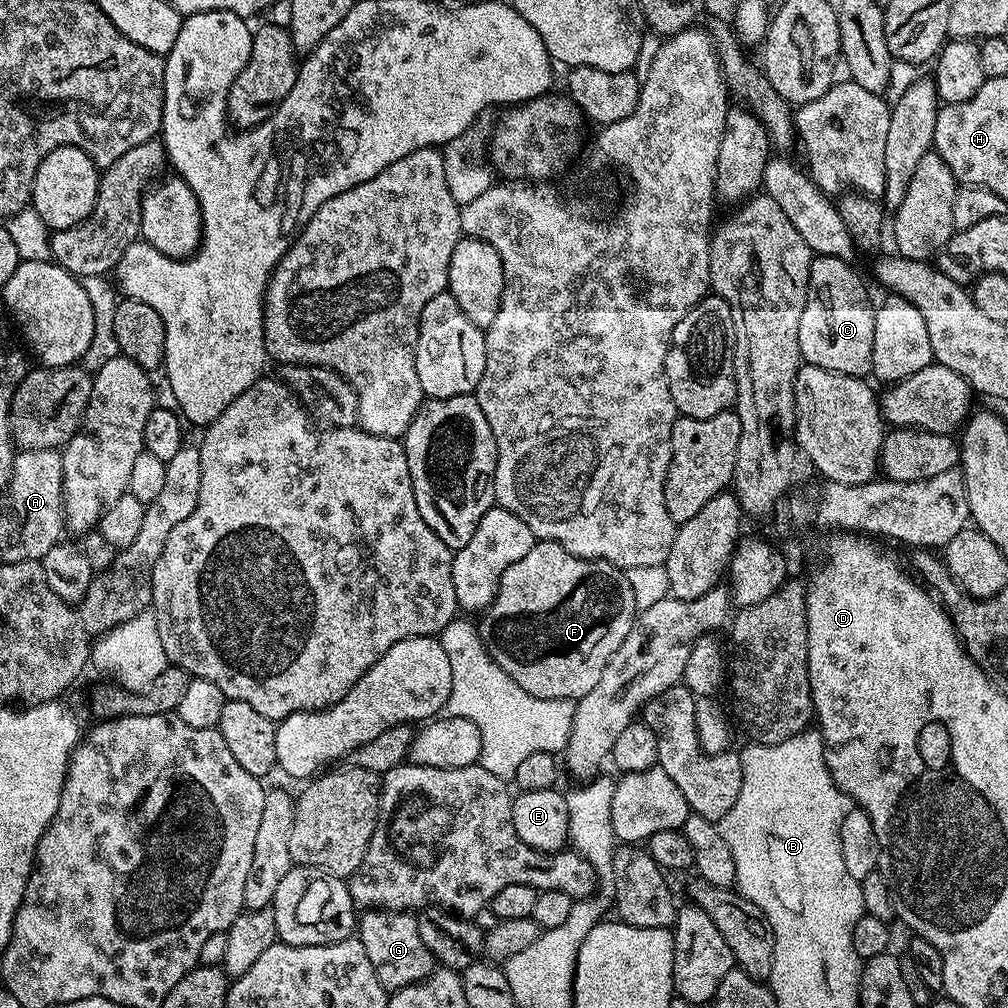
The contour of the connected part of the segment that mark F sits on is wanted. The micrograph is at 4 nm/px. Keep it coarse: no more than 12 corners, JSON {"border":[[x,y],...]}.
{"border":[[557,540],[478,620],[534,698],[580,700],[626,642],[628,573]]}

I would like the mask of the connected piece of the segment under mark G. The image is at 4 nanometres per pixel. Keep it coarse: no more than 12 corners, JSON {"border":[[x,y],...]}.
{"border":[[365,911],[358,939],[389,994],[438,967],[412,912]]}

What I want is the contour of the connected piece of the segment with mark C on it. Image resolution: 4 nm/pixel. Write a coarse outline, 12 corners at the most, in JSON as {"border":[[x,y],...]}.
{"border":[[817,255],[803,363],[872,371],[876,308],[847,260]]}

